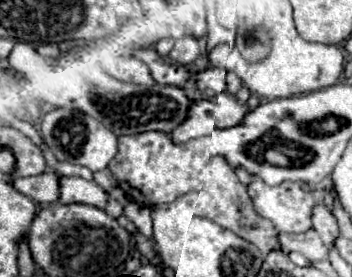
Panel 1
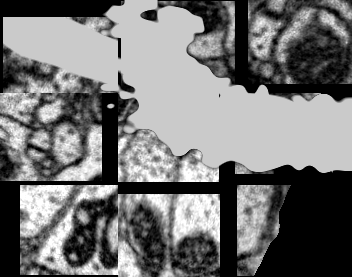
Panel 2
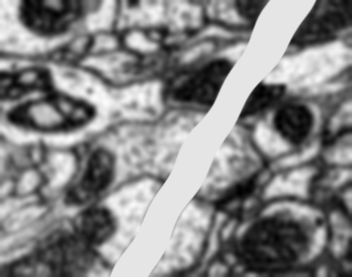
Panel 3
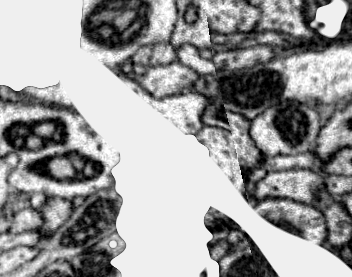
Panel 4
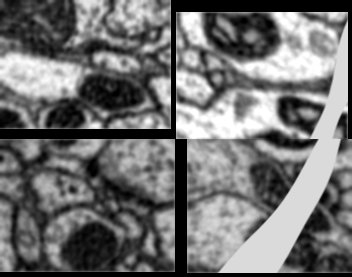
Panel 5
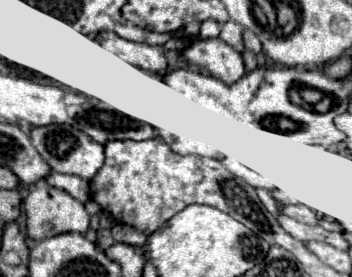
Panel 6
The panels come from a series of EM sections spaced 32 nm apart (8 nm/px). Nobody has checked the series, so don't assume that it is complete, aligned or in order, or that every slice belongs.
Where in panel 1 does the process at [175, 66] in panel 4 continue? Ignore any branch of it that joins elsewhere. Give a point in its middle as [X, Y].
[224, 111]

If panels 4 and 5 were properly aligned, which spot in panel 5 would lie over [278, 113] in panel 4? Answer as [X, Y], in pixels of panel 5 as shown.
[79, 114]

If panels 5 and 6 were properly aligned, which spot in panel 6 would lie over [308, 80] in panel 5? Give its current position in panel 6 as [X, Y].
[316, 60]

